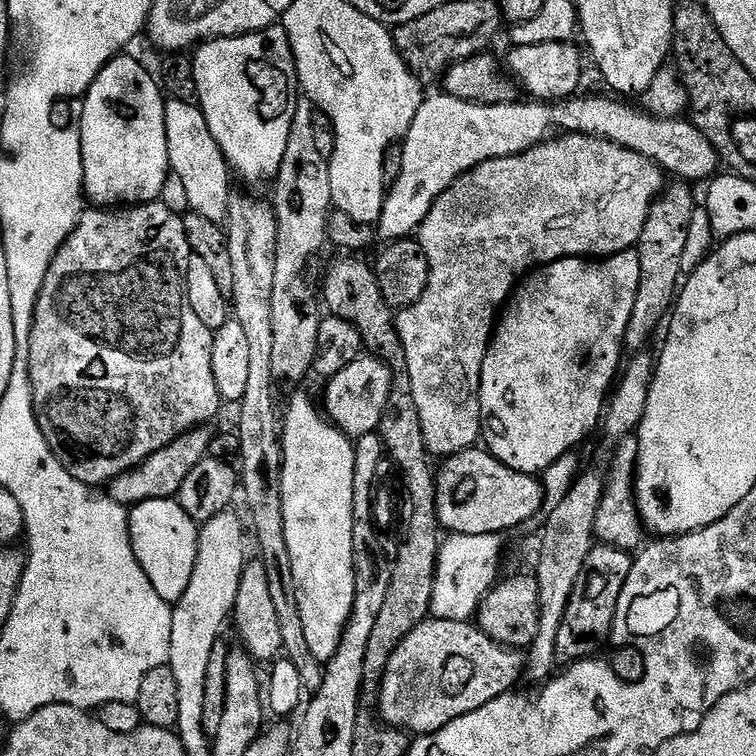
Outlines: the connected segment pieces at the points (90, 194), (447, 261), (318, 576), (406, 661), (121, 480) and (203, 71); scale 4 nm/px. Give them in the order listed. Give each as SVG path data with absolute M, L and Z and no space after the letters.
M121 54L113 58L109 64L98 74L98 78L94 78L94 82L84 93L82 103L84 109L80 112L80 125L78 131L80 133L80 153L82 154L82 162L84 163L84 195L89 201L92 200L93 205L99 206L101 209L108 210L113 206L135 206L137 204L155 204L162 194L162 186L166 182L166 178L170 175L168 166L168 147L166 146L166 114L164 106L166 103L165 93L162 91L161 85L158 83L157 77L152 76L129 54Z
M560 134L549 138L543 144L536 144L522 154L514 154L506 158L494 158L490 162L482 162L469 172L464 172L453 182L430 206L430 212L420 223L418 239L428 259L430 276L426 282L426 290L414 306L399 309L395 313L396 329L400 335L402 346L406 350L406 366L412 379L414 402L418 402L418 418L422 422L422 434L428 447L429 457L447 458L477 447L482 436L480 427L480 379L482 378L482 362L488 353L492 333L498 324L498 317L507 305L514 289L521 278L527 277L533 270L552 264L556 260L565 260L568 256L581 258L603 258L619 252L635 249L640 240L642 230L646 226L646 218L650 214L656 197L666 187L666 176L659 164L647 160L642 154L626 150L614 142L599 136L581 136L579 134Z
M296 392L288 400L288 409L282 412L282 435L280 437L282 463L280 465L280 493L282 494L282 514L286 530L286 546L290 550L290 562L294 566L294 586L298 598L298 610L302 614L302 627L306 633L306 643L310 646L310 654L321 662L334 658L338 650L338 642L344 633L350 610L354 606L354 454L353 441L345 436L331 420L322 415L321 409L304 392Z
M429 618L422 621L410 634L406 634L398 650L390 654L386 674L380 683L378 716L390 728L399 728L417 737L428 736L431 732L442 730L442 726L454 722L454 718L462 718L462 714L470 714L478 710L478 706L494 702L494 698L509 695L525 672L526 656L523 651L505 648L494 642L475 623L467 620L446 622Z
M204 426L193 428L191 432L170 442L170 446L150 454L150 458L146 458L137 468L115 476L110 481L110 499L114 503L131 506L147 500L171 500L179 497L182 482L186 482L186 474L190 474L190 470L194 470L194 466L198 466L198 462L209 455L208 447L212 444L212 436L208 431Z
M273 26L264 28L261 32L249 32L247 36L206 40L195 49L191 62L198 107L204 113L206 126L210 126L214 142L218 142L222 154L228 160L229 169L235 175L237 172L248 184L275 181L282 166L282 154L286 154L286 142L294 122L298 99L296 59L292 56L292 47L284 27Z

